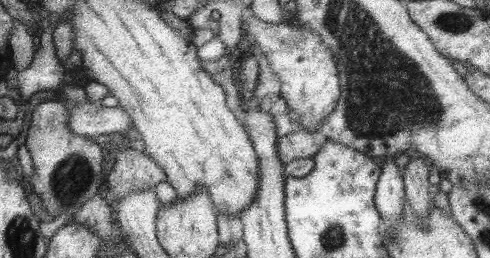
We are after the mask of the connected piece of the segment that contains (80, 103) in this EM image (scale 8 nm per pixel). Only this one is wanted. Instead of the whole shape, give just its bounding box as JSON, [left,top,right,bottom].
[60,84,133,138]

